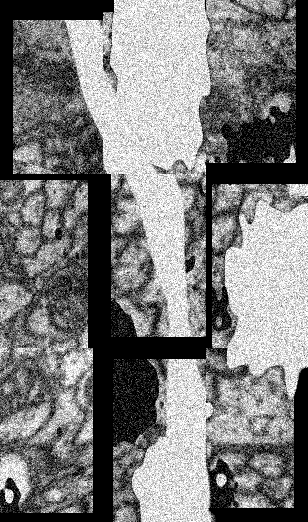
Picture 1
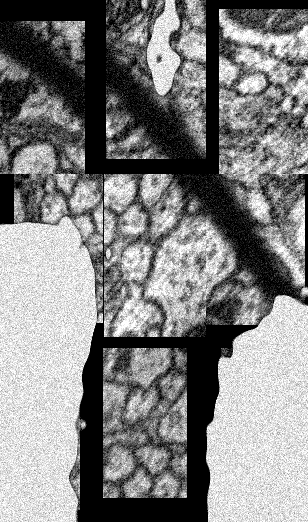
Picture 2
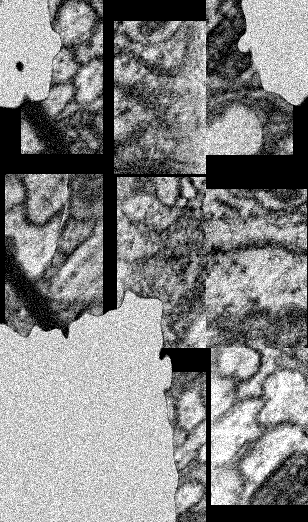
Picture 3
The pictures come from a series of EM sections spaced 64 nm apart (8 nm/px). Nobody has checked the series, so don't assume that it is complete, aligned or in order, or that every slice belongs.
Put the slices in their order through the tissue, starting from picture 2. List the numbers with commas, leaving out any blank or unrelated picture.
2, 3, 1

